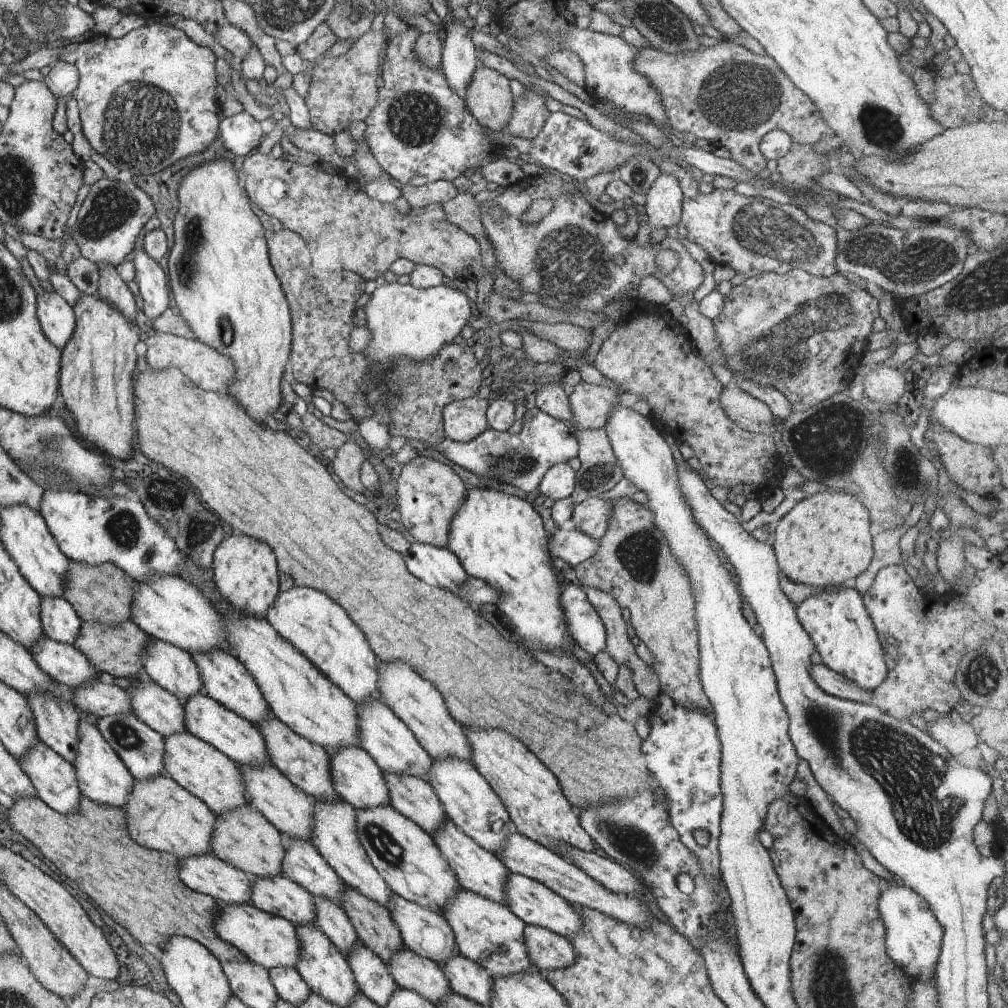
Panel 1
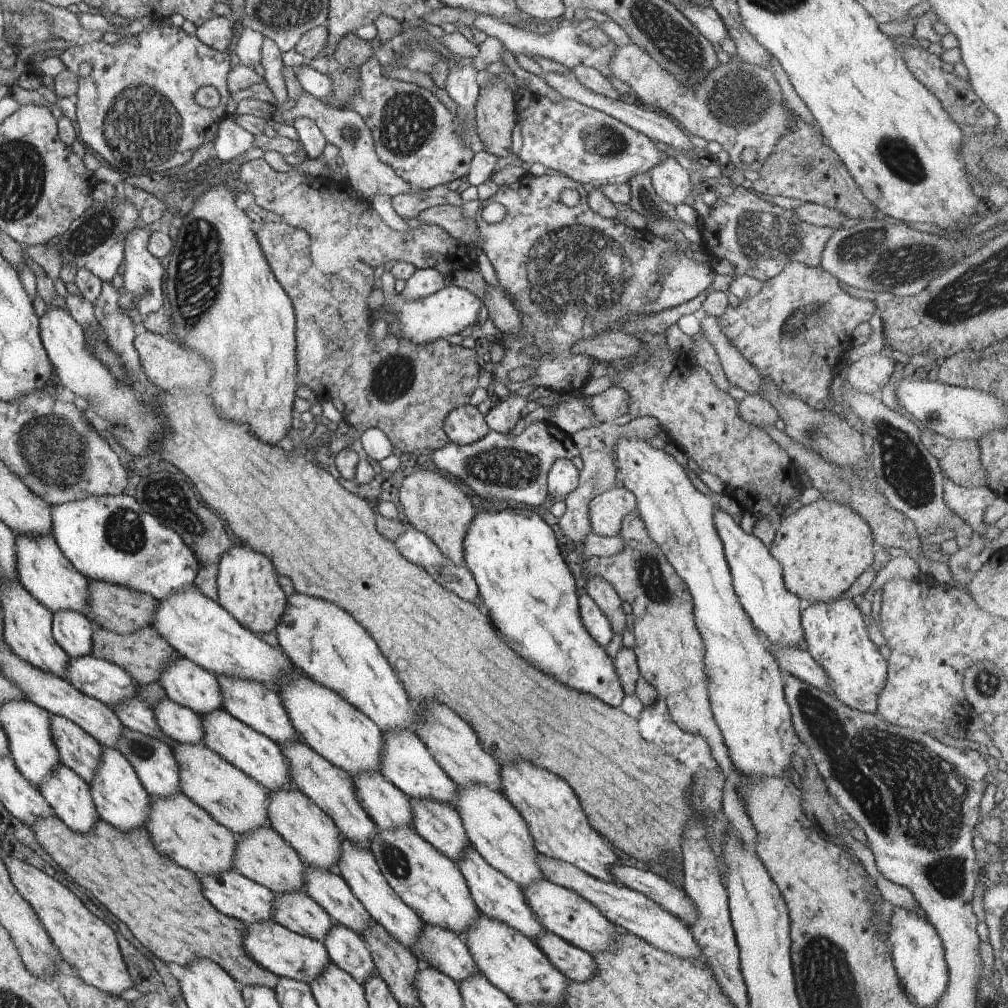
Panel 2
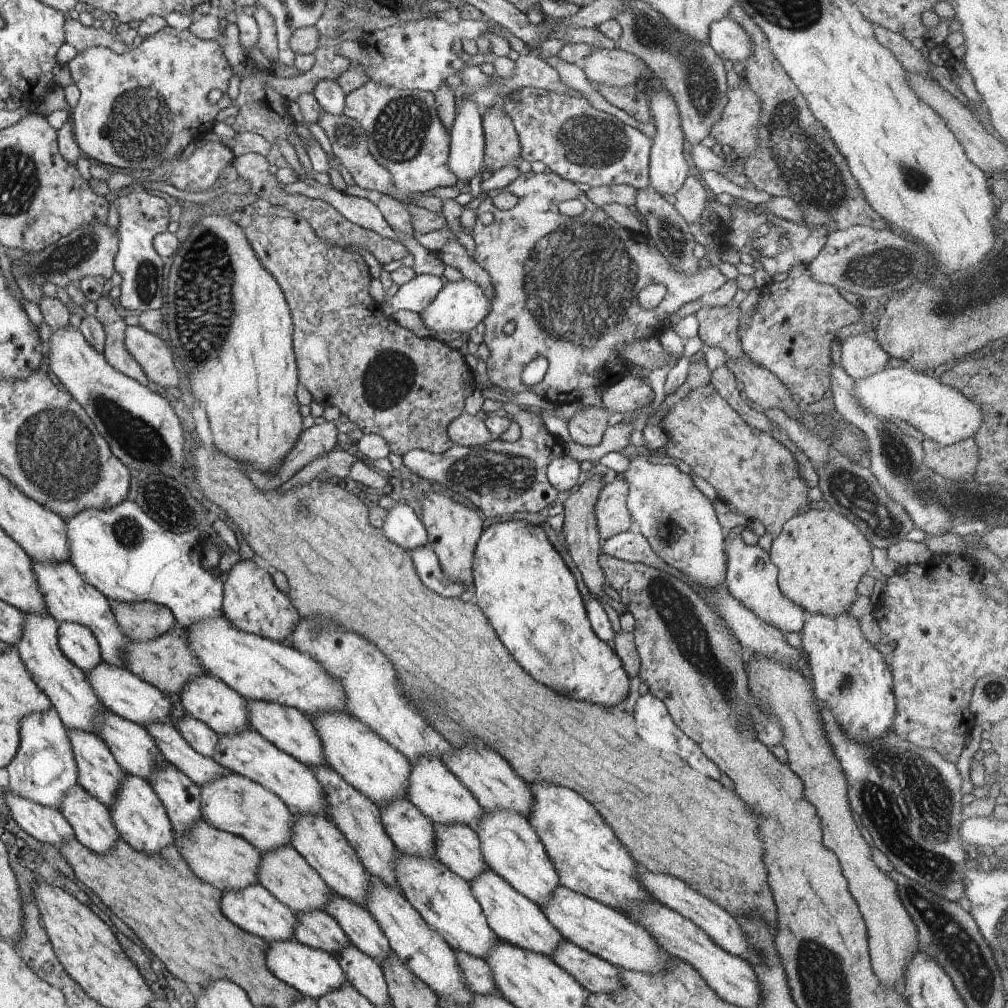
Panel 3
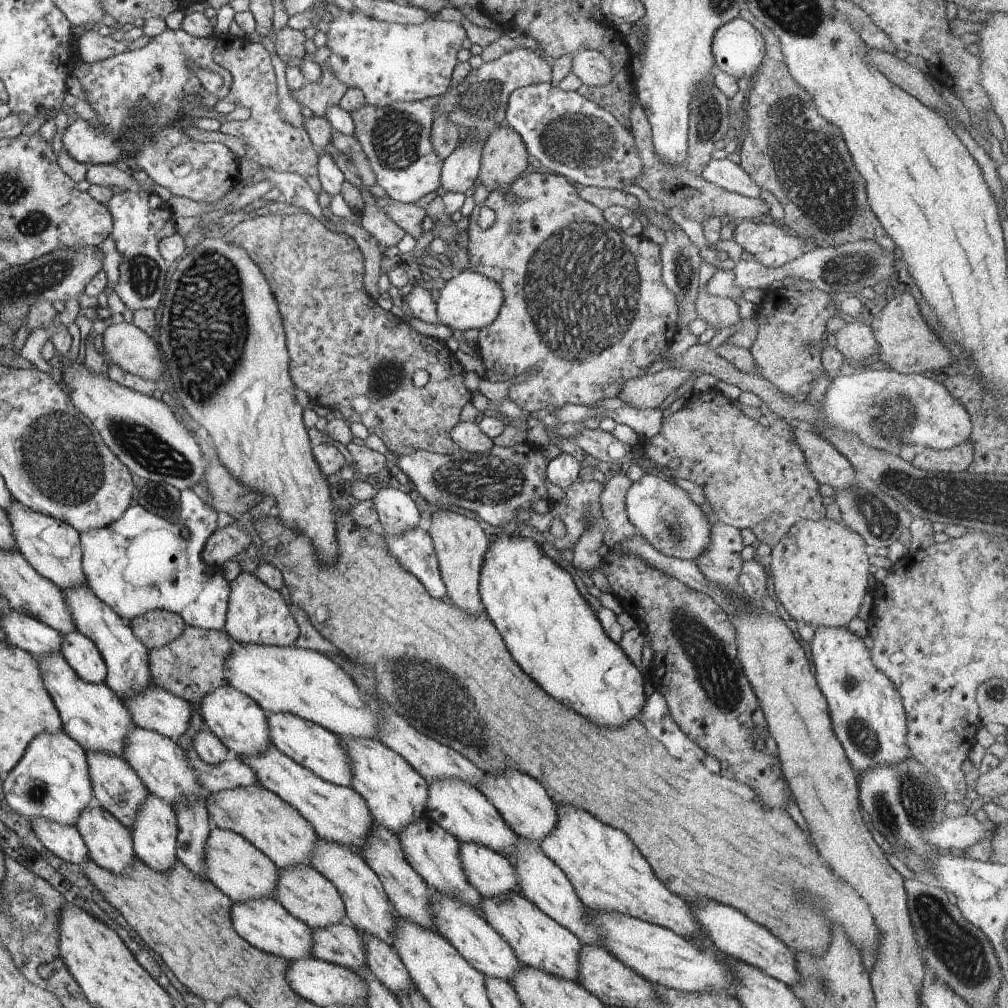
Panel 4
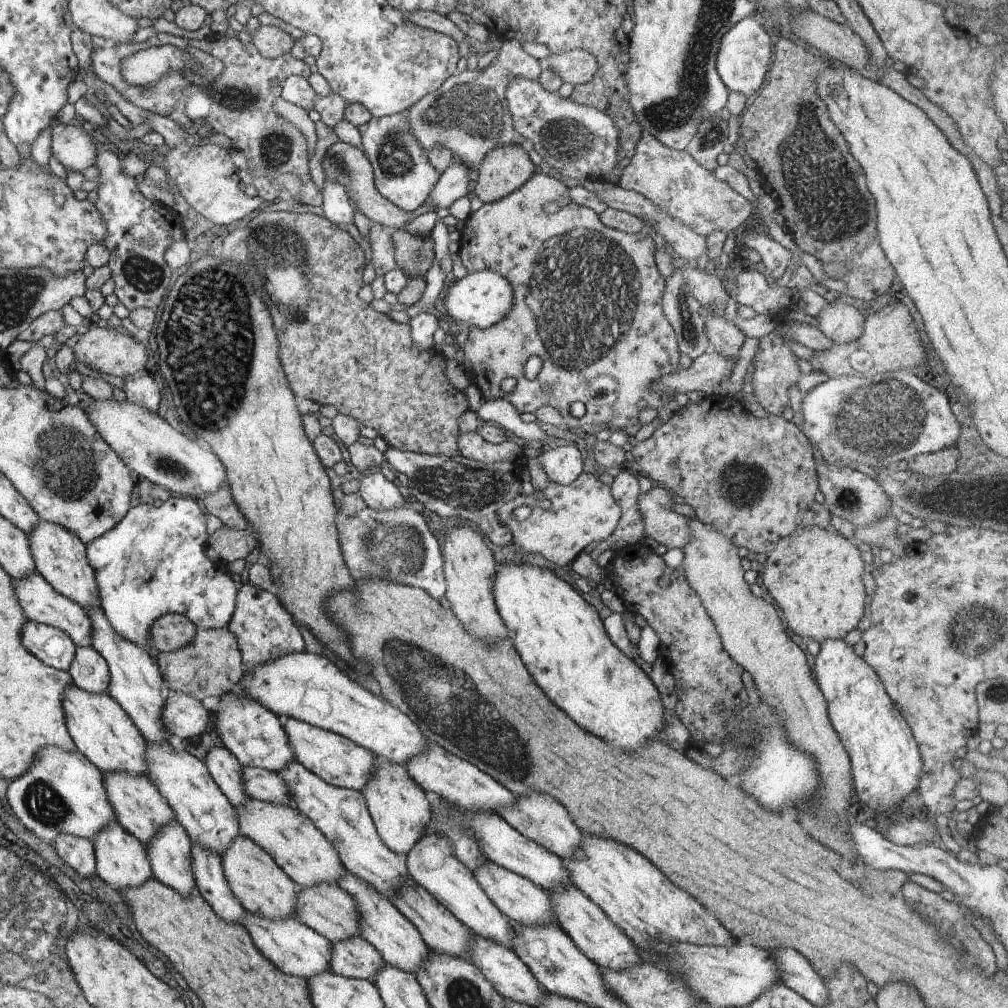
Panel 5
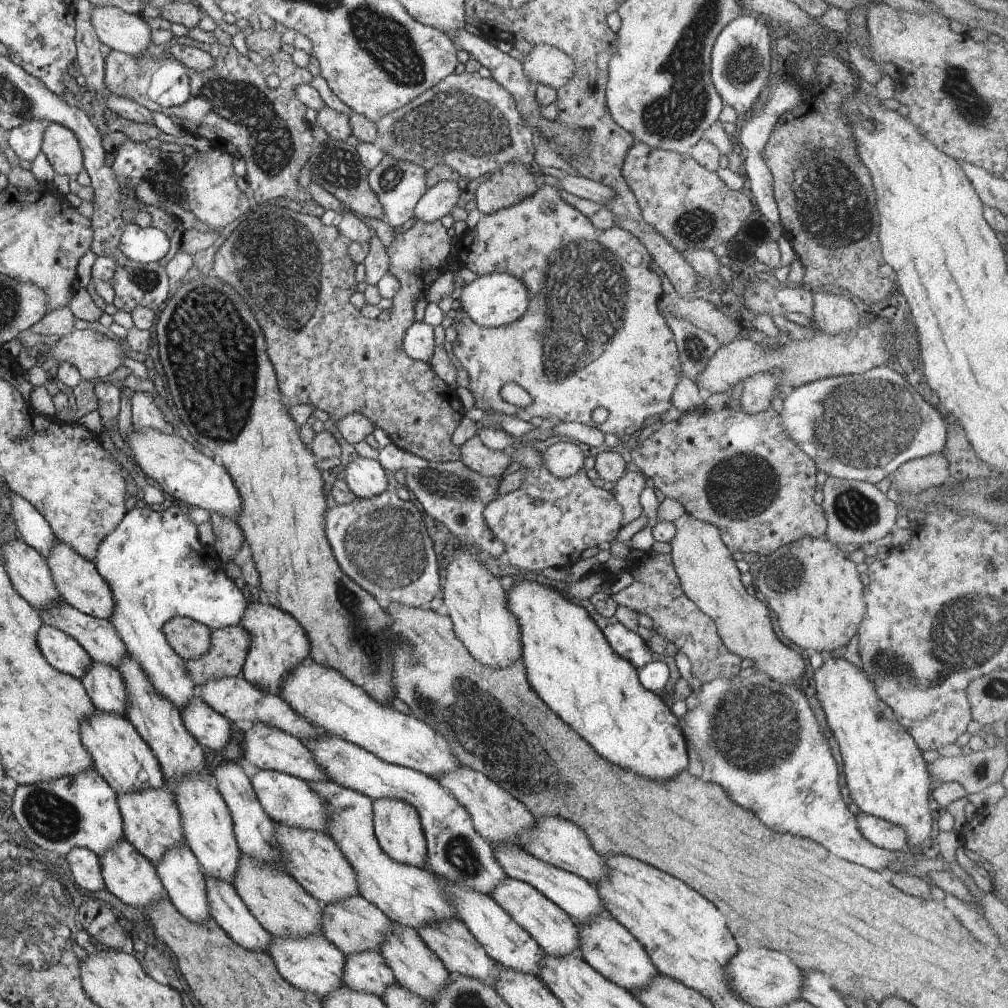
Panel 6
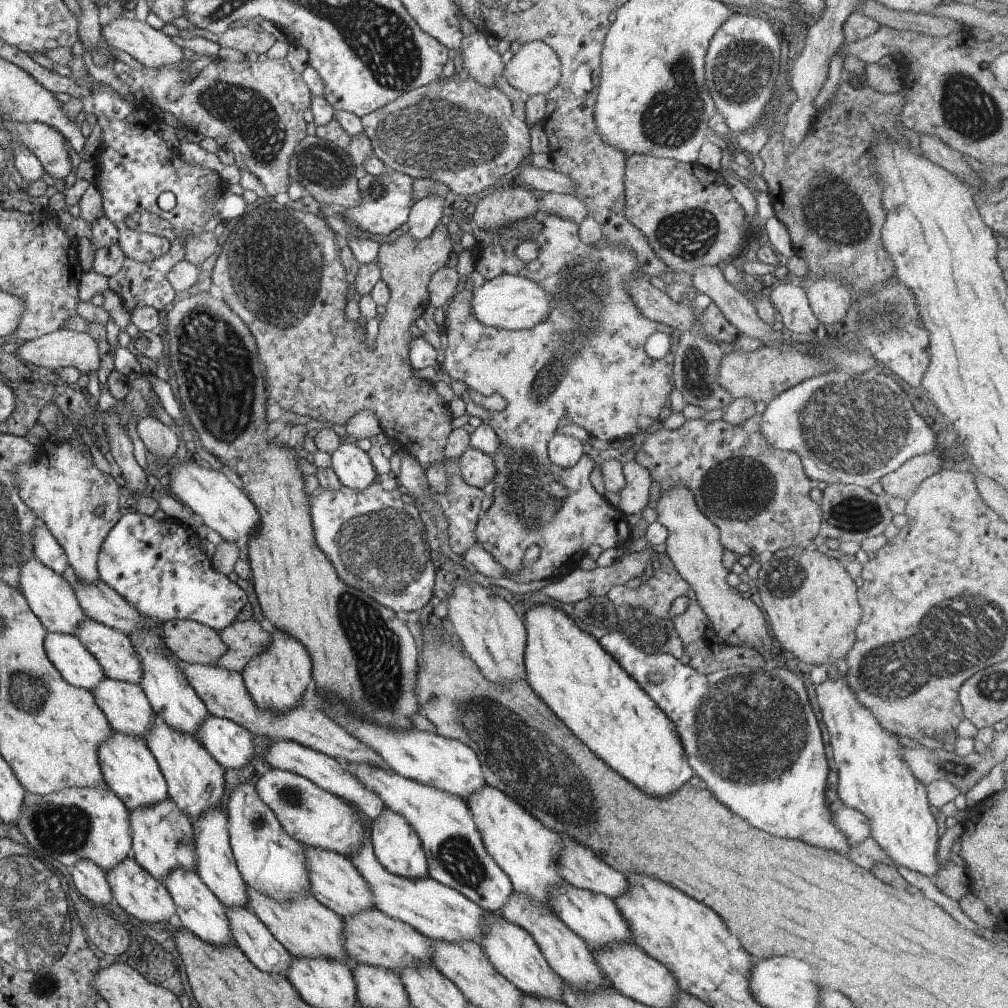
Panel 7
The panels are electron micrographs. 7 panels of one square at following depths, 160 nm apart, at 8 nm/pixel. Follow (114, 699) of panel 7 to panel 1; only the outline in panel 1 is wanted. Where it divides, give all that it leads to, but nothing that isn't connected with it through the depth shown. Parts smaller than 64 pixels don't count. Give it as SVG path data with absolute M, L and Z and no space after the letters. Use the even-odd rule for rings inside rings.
M63 597L43 598L41 618L46 636L62 644L73 645L83 630L78 610Z

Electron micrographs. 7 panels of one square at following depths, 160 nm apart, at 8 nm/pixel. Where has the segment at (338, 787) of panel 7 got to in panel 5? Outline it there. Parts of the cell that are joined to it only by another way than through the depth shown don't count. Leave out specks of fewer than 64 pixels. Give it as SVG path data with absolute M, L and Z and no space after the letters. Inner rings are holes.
M234 691L220 695L218 709L215 712L214 730L217 731L223 746L239 761L249 767L260 767L270 772L279 772L288 763L295 760L293 748L280 724L280 717L268 710L263 704L245 695L241 697Z

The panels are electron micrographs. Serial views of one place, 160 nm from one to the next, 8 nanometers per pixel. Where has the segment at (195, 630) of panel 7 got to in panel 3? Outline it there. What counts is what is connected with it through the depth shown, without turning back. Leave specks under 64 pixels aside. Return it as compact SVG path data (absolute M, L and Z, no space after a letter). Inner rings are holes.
M111 600L120 628L132 642L150 642L178 626L175 614L166 606L152 602L116 602Z

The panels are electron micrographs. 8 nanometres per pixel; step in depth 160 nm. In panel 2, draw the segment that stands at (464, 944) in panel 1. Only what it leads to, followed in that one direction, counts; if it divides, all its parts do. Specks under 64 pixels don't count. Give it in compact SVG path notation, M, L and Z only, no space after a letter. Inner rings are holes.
M480 912L479 919L465 932L463 940L475 958L477 970L516 1004L564 1004L565 988L570 980L552 966L531 938Z

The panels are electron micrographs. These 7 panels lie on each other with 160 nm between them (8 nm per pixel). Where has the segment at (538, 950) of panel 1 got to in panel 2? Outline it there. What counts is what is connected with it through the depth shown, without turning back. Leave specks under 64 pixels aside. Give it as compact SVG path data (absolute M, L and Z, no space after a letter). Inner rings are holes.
M542 931L534 942L547 956L552 966L569 980L584 982L590 980L597 971L595 960L590 952L566 942L554 933Z

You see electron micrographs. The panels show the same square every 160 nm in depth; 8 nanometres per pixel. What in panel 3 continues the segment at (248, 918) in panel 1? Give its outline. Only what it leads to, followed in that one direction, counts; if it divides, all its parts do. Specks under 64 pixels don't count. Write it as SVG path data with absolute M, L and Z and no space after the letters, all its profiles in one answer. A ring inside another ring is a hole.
M295 939L276 941L269 943L269 946L266 963L270 972L304 996L318 1000L334 990L340 990L340 986L348 982L344 970L333 954L316 950L316 948L308 948Z

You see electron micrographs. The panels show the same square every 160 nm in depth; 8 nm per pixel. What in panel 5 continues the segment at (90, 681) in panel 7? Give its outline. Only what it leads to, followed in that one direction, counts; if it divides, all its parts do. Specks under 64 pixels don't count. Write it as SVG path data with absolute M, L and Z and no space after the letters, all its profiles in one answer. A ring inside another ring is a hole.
M27 621L22 628L22 641L28 652L61 671L68 672L76 655L75 641L52 625Z

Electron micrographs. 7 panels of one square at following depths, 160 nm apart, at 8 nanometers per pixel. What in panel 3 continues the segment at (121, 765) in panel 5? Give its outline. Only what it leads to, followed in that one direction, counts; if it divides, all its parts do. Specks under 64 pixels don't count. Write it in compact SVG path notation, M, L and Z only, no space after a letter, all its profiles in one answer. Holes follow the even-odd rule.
M44 614L44 616L25 615L27 616L27 626L24 636L15 648L22 654L31 677L50 698L56 713L62 718L63 724L68 730L82 730L82 732L96 734L96 728L100 728L100 716L104 716L104 712L108 712L108 708L91 688L87 674L74 662L68 660L66 654L59 648L59 623L49 614Z

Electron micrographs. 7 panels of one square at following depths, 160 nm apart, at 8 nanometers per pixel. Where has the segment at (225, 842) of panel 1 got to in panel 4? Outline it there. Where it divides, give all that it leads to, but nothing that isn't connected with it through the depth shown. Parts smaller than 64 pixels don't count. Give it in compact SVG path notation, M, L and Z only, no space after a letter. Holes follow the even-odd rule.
M298 864L298 866L287 867L284 870L279 870L279 872L280 876L278 876L274 898L292 916L302 920L310 929L316 930L316 928L328 928L332 924L340 924L342 918L347 916L340 892L318 870L306 866L306 864Z

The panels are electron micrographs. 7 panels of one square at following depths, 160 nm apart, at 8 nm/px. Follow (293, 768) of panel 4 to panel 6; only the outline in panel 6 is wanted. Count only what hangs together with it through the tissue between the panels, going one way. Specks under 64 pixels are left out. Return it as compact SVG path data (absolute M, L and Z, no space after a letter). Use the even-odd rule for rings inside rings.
M307 782L321 798L327 814L325 830L340 847L345 859L357 876L358 893L375 904L389 919L419 930L425 924L438 924L439 920L457 918L455 908L447 899L443 883L426 868L405 865L390 858L377 841L373 827L373 800L361 792L347 789L335 782Z

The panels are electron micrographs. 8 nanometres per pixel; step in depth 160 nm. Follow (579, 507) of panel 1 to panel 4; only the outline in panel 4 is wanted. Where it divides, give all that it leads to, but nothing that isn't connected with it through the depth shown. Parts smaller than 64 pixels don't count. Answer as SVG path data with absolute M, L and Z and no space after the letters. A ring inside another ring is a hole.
M616 473L604 484L604 490L600 494L600 506L602 514L606 518L606 528L603 532L603 544L613 549L616 544L626 542L628 538L639 533L630 523L626 511L626 494L630 490L633 481L627 474Z

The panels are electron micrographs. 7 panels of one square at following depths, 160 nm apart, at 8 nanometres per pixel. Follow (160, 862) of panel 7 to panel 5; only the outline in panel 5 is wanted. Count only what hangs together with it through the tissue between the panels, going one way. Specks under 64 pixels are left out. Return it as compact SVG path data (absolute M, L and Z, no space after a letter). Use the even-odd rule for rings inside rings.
M110 771L103 774L107 796L115 810L115 820L145 846L154 839L154 836L164 826L174 820L174 811L146 775L130 774L122 771Z

